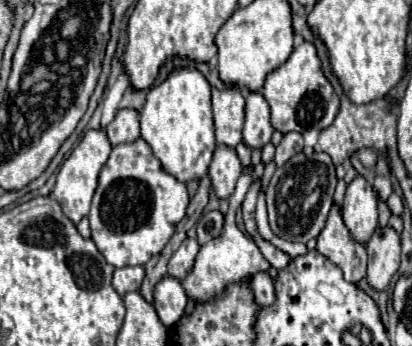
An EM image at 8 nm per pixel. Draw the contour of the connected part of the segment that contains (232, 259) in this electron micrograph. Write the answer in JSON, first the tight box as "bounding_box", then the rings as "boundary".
{"bounding_box":[182,164,270,302],"boundary":[[[252,164],[244,168],[244,174],[238,178],[238,184],[236,184],[236,192],[230,196],[230,210],[226,214],[226,220],[224,220],[224,228],[220,232],[220,236],[216,236],[214,240],[206,242],[204,246],[200,246],[200,252],[196,256],[196,262],[192,266],[192,270],[188,272],[188,276],[182,280],[182,286],[186,290],[186,294],[196,300],[196,302],[204,302],[216,294],[220,294],[224,290],[226,284],[230,282],[238,282],[238,280],[246,280],[258,272],[266,272],[270,268],[268,260],[262,256],[262,252],[258,250],[258,246],[254,244],[252,238],[248,238],[246,234],[242,234],[234,222],[234,212],[236,208],[242,204],[244,200],[244,194],[248,192],[250,184],[252,184]]]}

